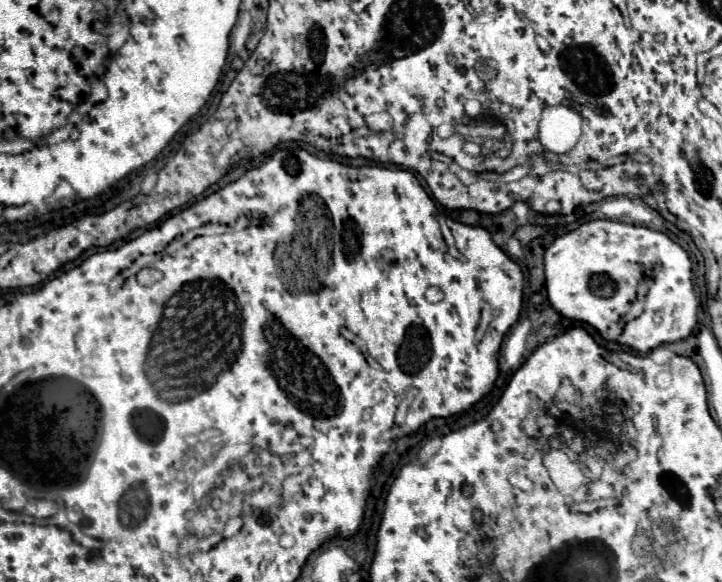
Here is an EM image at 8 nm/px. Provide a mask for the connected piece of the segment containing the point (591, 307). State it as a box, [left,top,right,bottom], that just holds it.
[544,219,698,353]

